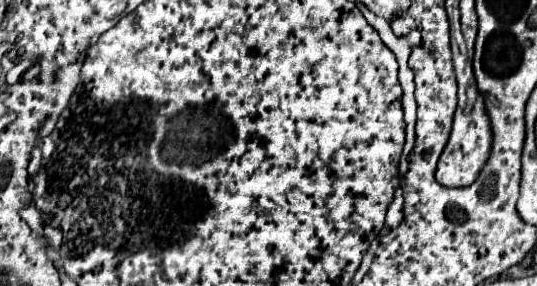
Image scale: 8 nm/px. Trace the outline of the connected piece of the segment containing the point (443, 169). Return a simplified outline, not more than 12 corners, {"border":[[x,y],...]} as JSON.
{"border":[[474,29],[450,43],[458,109],[436,181],[468,187],[492,153],[492,125],[478,91]]}

